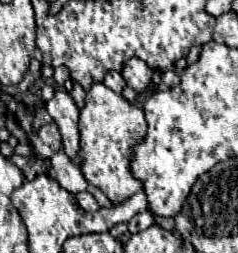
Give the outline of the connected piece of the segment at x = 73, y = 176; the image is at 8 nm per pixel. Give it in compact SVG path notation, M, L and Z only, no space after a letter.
M59 149L51 157L51 165L53 165L53 171L55 171L57 183L61 183L69 193L79 193L79 191L86 190L93 194L100 207L111 207L113 205L101 190L87 184L81 169L65 155L63 149Z

